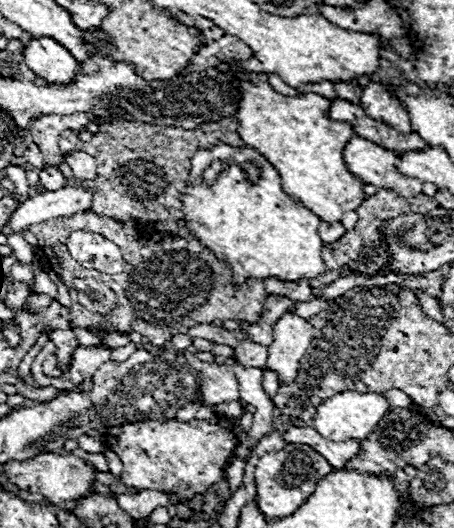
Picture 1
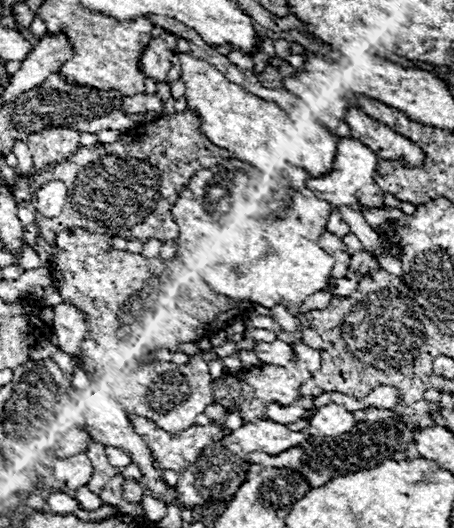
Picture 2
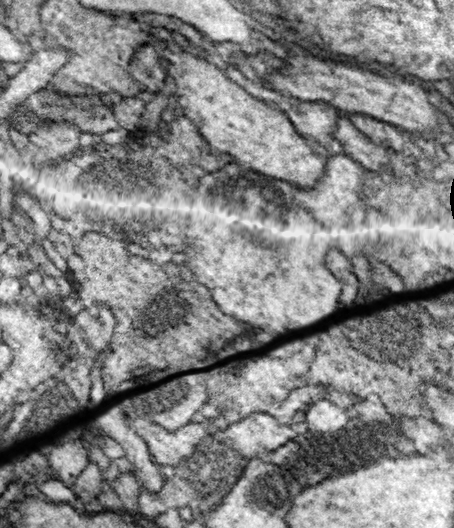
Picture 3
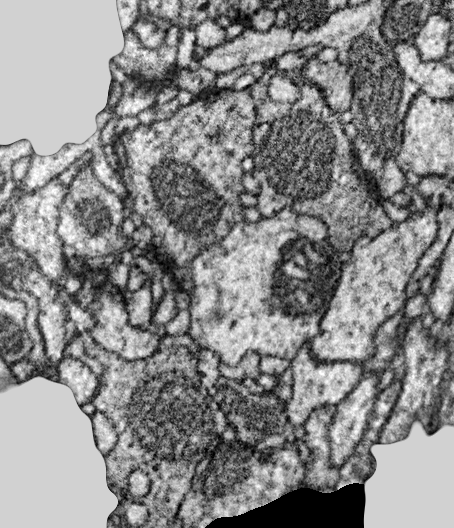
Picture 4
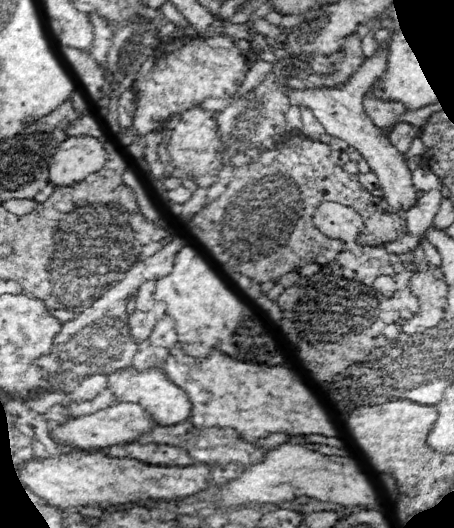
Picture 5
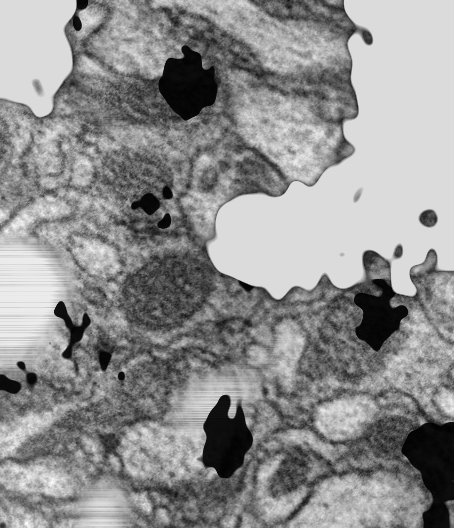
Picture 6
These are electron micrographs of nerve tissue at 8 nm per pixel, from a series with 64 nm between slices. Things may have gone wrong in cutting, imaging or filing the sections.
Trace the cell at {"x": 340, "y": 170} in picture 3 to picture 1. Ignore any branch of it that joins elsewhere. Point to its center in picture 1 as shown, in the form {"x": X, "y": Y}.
{"x": 373, "y": 165}

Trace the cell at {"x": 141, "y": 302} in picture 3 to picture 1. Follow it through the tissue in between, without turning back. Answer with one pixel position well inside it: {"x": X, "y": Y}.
{"x": 172, "y": 283}

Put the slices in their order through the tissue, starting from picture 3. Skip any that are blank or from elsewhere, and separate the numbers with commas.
3, 2, 4, 5, 6, 1

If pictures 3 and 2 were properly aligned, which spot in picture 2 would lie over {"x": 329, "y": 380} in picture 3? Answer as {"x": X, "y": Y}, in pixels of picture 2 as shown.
{"x": 333, "y": 388}

